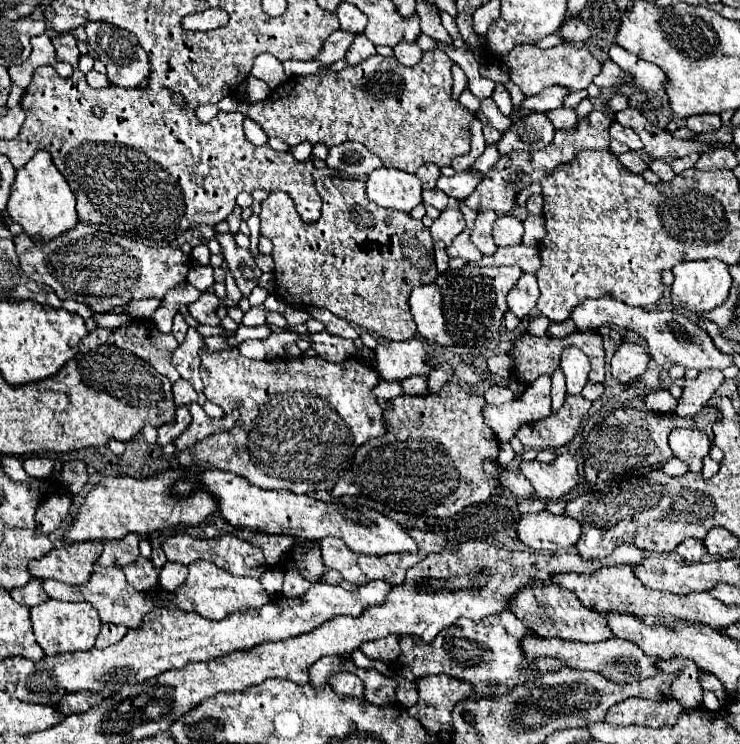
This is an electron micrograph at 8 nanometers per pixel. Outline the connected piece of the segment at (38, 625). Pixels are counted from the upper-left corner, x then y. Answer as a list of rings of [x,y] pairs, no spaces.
[[[46,600],[44,604],[34,606],[32,610],[32,626],[36,642],[42,646],[44,654],[60,654],[60,652],[78,652],[90,650],[100,632],[100,616],[92,604],[86,602],[62,602],[62,600]]]

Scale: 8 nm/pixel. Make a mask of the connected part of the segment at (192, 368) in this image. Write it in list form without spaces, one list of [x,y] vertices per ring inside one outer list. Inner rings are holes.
[[[190,328],[186,334],[186,340],[172,352],[174,368],[178,370],[178,374],[184,380],[188,380],[192,384],[192,388],[196,392],[202,392],[202,388],[204,388],[204,384],[200,380],[200,372],[198,372],[198,366],[200,366],[198,350],[202,346],[204,346],[204,338],[194,328]]]

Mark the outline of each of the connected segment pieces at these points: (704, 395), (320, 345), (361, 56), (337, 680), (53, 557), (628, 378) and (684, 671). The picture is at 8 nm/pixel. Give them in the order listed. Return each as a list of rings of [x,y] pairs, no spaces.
[[[706,368],[698,372],[698,378],[684,382],[684,394],[678,400],[676,414],[678,416],[696,416],[714,396],[718,386],[724,382],[724,376],[720,370]]]
[[[318,332],[318,334],[308,334],[306,340],[310,342],[310,348],[324,360],[328,362],[342,362],[348,358],[356,356],[356,346],[352,340],[334,336],[330,332]]]
[[[358,34],[358,36],[354,36],[354,40],[352,40],[352,44],[350,44],[348,52],[346,52],[346,60],[354,66],[354,64],[360,64],[362,60],[366,60],[366,58],[370,58],[374,54],[376,54],[374,44],[364,34]]]
[[[338,672],[334,676],[328,676],[330,688],[340,696],[362,696],[364,694],[364,682],[350,672]]]
[[[82,542],[54,548],[40,560],[30,562],[30,572],[38,580],[58,580],[64,584],[86,584],[94,574],[94,564],[102,554],[102,542]]]
[[[624,342],[618,346],[610,362],[612,378],[620,384],[628,384],[644,374],[648,362],[650,362],[650,356],[644,352],[642,346]]]
[[[674,660],[674,664],[658,664],[660,672],[678,674],[672,684],[672,698],[678,700],[684,708],[700,708],[702,706],[702,688],[698,684],[698,668],[692,660]]]

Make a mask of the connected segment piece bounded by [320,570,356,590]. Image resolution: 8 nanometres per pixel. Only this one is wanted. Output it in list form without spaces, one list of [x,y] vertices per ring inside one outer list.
[[[326,570],[326,572],[320,576],[320,582],[324,582],[324,584],[334,584],[334,586],[342,586],[342,588],[346,588],[346,590],[356,590],[356,586],[350,584],[350,582],[346,582],[346,580],[338,574],[338,570]]]

